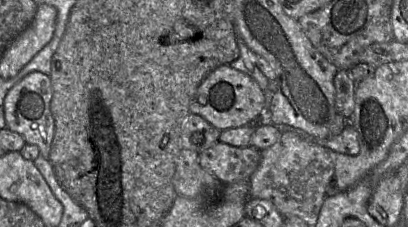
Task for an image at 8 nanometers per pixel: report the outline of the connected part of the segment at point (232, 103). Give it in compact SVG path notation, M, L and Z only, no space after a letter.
M222 65L210 72L199 85L196 95L190 103L189 110L211 123L219 130L238 128L247 125L257 125L257 121L266 111L267 96L258 83L247 74L240 72L229 65Z

